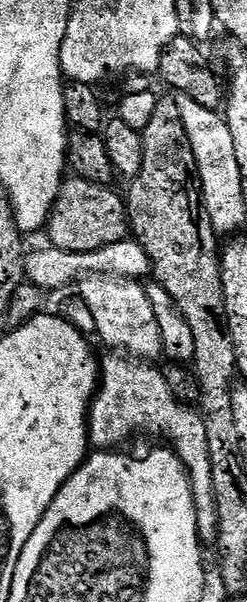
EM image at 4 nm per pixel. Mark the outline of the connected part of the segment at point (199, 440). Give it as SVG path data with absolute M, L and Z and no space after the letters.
M110 353L100 363L100 382L97 392L90 405L88 426L90 428L91 444L98 451L118 449L125 439L133 437L137 431L151 431L154 435L163 435L175 455L186 467L186 473L190 477L190 488L194 494L194 508L198 514L198 534L203 540L213 540L218 534L217 497L213 491L212 457L209 456L207 430L201 414L192 406L185 407L174 396L170 383L155 368L156 365L141 361L120 353Z

